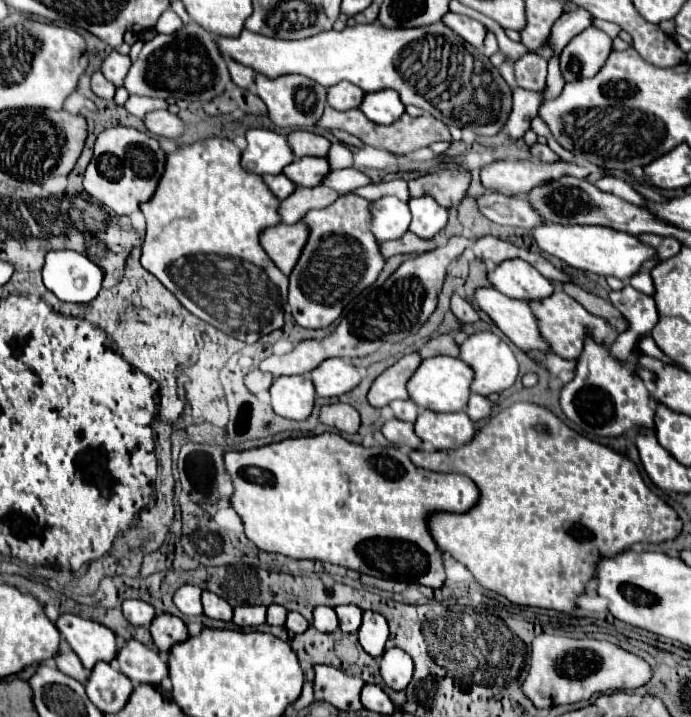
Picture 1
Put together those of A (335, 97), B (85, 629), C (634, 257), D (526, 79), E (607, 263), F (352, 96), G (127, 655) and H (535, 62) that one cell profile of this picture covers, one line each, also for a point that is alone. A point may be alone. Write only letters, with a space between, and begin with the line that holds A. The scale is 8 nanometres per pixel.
A F
B
C E
D H
G

